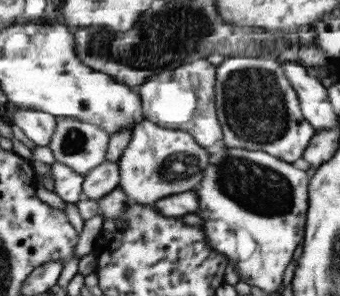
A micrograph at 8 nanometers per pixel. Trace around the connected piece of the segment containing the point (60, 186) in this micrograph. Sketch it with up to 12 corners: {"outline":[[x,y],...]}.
{"outline":[[55,161],[54,189],[66,202],[81,201],[86,177]]}

